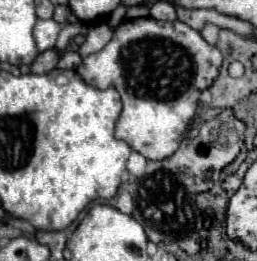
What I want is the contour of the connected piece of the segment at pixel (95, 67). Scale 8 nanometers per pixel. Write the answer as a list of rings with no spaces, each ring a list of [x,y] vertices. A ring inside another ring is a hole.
[[[152,17],[128,19],[118,25],[112,41],[98,53],[84,57],[82,65],[76,69],[86,83],[92,83],[92,77],[104,81],[104,87],[114,85],[122,97],[122,113],[116,123],[116,137],[124,139],[134,151],[142,153],[146,159],[166,159],[170,157],[188,129],[192,117],[196,115],[198,95],[202,89],[208,89],[219,74],[222,65],[222,53],[218,47],[208,45],[198,31],[188,27],[182,21],[154,21]]]

